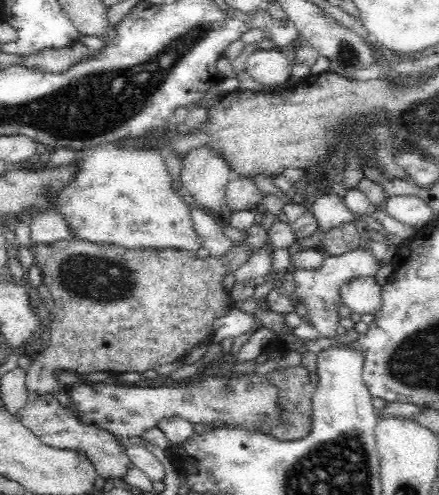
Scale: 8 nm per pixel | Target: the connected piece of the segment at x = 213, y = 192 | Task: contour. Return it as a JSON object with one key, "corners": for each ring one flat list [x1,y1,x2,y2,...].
{"corners":[[205,147,187,152,182,162,181,181,195,200,195,207,223,219,223,206,227,206,225,186,231,175,227,162]]}

